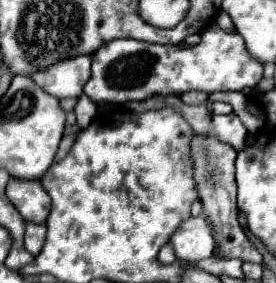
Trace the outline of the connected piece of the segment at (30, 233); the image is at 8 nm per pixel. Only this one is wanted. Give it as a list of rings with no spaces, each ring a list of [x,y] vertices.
[[[26,223],[24,247],[26,247],[32,255],[38,255],[38,253],[42,251],[44,239],[46,239],[46,225],[32,225],[32,223]]]

